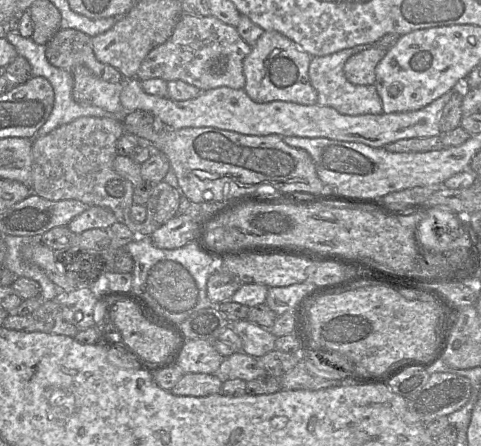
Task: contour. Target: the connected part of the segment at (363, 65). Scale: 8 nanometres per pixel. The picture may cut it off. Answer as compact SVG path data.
M371 46L350 56L344 64L345 77L356 85L374 85L375 69L388 50Z

